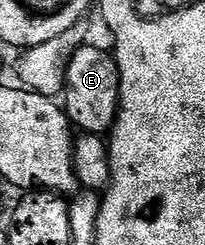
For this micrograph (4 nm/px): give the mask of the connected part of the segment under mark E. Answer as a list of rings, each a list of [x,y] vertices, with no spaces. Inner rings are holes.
[[[85,43],[67,65],[63,92],[64,112],[80,131],[106,134],[115,123],[119,108],[120,79],[114,56],[107,50]]]

